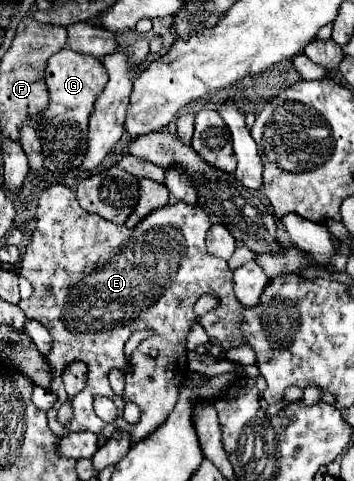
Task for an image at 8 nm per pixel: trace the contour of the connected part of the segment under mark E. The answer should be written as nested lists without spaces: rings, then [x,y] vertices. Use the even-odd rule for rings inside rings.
[[[54,184],[42,190],[38,208],[36,208],[36,230],[32,234],[32,242],[26,246],[20,262],[20,276],[24,276],[32,284],[32,296],[28,300],[22,300],[18,306],[28,318],[38,320],[48,328],[52,334],[52,352],[46,356],[54,370],[54,380],[50,384],[52,390],[60,394],[58,402],[48,410],[48,422],[54,434],[66,436],[68,432],[76,430],[90,430],[94,434],[102,434],[110,438],[116,430],[126,430],[132,438],[132,442],[138,442],[146,438],[150,432],[154,432],[174,410],[178,400],[178,388],[182,386],[182,370],[186,370],[186,338],[192,328],[192,324],[202,324],[210,339],[220,342],[222,348],[227,351],[231,348],[240,348],[246,344],[242,340],[242,332],[238,332],[238,324],[242,324],[242,304],[234,296],[232,290],[232,272],[226,264],[226,260],[216,258],[208,254],[204,238],[210,230],[212,222],[210,216],[198,206],[198,204],[172,204],[164,206],[160,210],[154,210],[150,216],[146,216],[136,228],[128,230],[126,226],[112,224],[96,214],[88,214],[80,208],[78,198],[74,190],[62,184]],[[202,294],[216,294],[220,298],[220,306],[204,316],[194,314],[194,304]],[[136,330],[152,330],[152,334],[138,344],[138,348],[126,356],[124,344]],[[150,350],[158,350],[156,358],[150,358]],[[72,362],[84,362],[88,368],[88,382],[82,392],[76,396],[68,396],[64,392],[64,384],[60,378],[60,366],[68,366]],[[112,368],[128,368],[128,380],[124,386],[124,396],[118,396],[112,392],[108,384],[108,374]],[[96,394],[108,396],[118,406],[118,418],[114,422],[102,422],[94,412],[94,398]],[[68,400],[74,412],[74,420],[70,426],[62,426],[56,418],[62,402]],[[126,402],[136,402],[142,410],[142,418],[138,424],[128,424],[122,418],[122,408]]]

